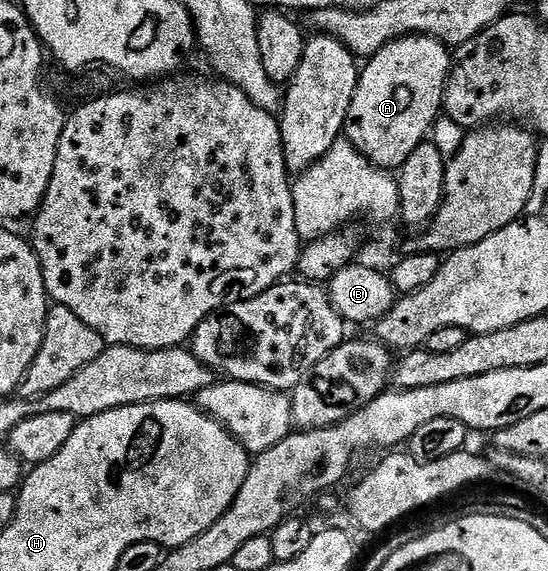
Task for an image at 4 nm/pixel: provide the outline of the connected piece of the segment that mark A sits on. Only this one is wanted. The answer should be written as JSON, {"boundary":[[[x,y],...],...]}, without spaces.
{"boundary":[[[406,35],[388,43],[370,55],[360,68],[357,88],[345,118],[344,138],[376,167],[400,169],[409,154],[426,142],[429,126],[438,122],[450,70],[451,51],[440,39]]]}

